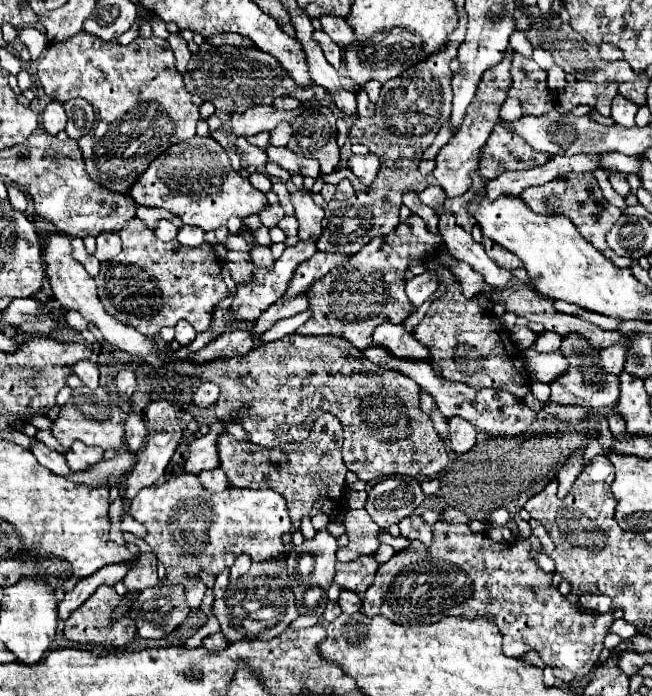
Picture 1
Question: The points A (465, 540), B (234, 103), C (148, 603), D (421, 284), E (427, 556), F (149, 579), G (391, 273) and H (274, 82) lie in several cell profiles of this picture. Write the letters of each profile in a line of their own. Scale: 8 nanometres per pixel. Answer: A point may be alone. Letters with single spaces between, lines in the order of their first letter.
A E
B H
C
D
F
G

